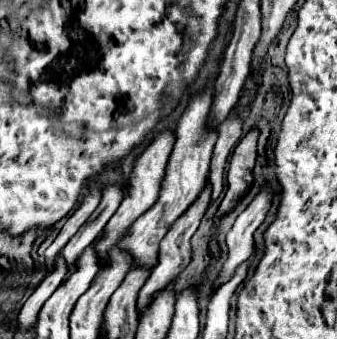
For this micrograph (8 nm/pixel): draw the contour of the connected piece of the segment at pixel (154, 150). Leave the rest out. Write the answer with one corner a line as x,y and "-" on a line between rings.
163,132
163,134
157,134
155,140
145,148
145,152
135,160
135,168
129,176
129,182
127,182
127,198
123,198
123,202
119,204
117,212
111,216
111,220
107,222
107,226
103,228
101,232
101,238
99,242
95,244
95,252
101,260
101,268
105,266
105,262
109,260
109,250
121,240
123,232
127,232
127,228
141,216
145,214
153,204
155,200
159,198
159,190
161,190
161,182
163,182
163,176
165,176
165,168
167,168
167,162
169,162
169,156
173,152
173,144
175,144
175,136
171,132

